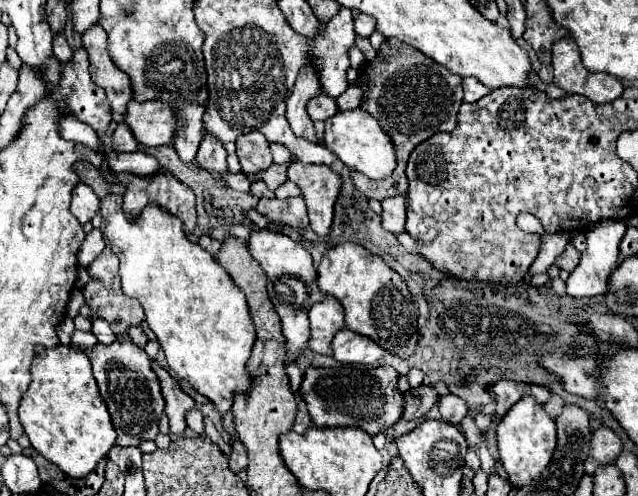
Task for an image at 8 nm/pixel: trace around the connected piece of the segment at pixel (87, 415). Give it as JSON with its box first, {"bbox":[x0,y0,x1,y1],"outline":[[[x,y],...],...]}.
{"bbox":[19,344,117,478],"outline":[[[61,344],[51,350],[43,350],[43,348],[39,350],[33,362],[33,382],[29,390],[23,394],[23,400],[19,406],[19,420],[23,424],[25,434],[31,440],[31,446],[41,456],[57,464],[71,478],[83,478],[89,472],[93,472],[95,466],[115,446],[115,438],[117,438],[105,400],[101,398],[97,390],[97,382],[91,374],[89,358],[81,350],[71,350],[69,346],[61,346]]]}

